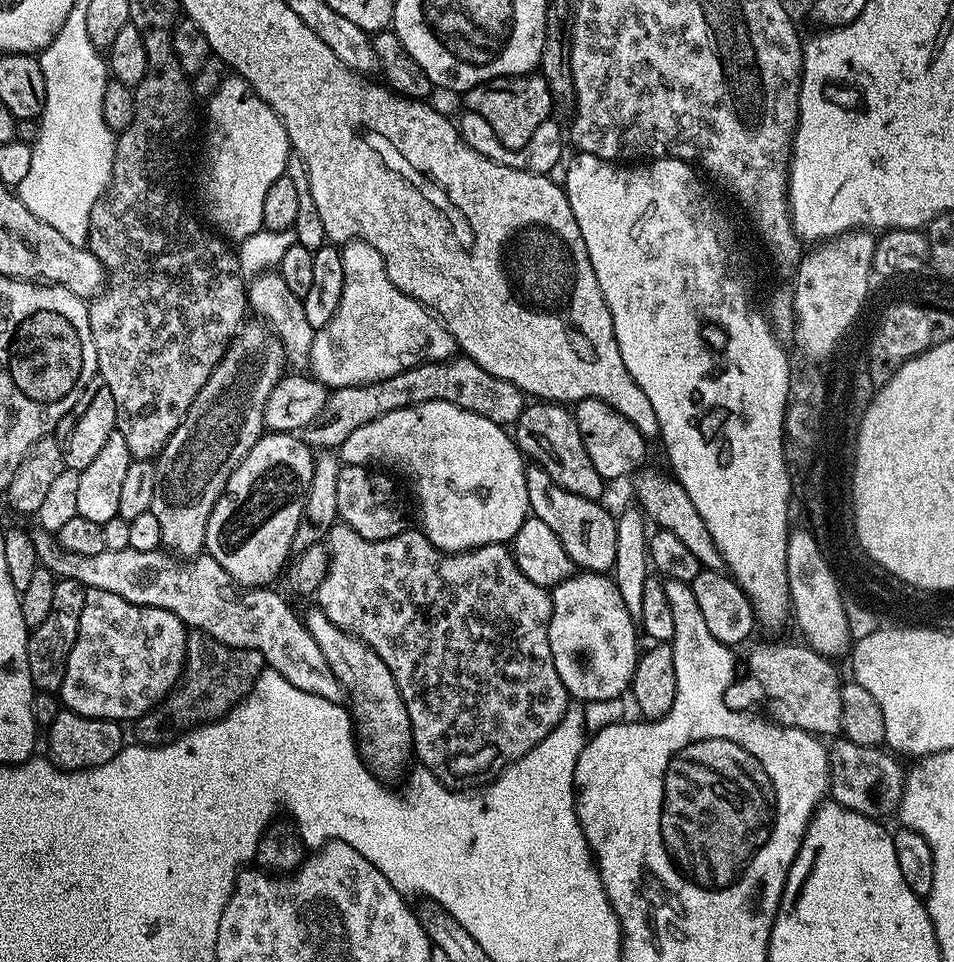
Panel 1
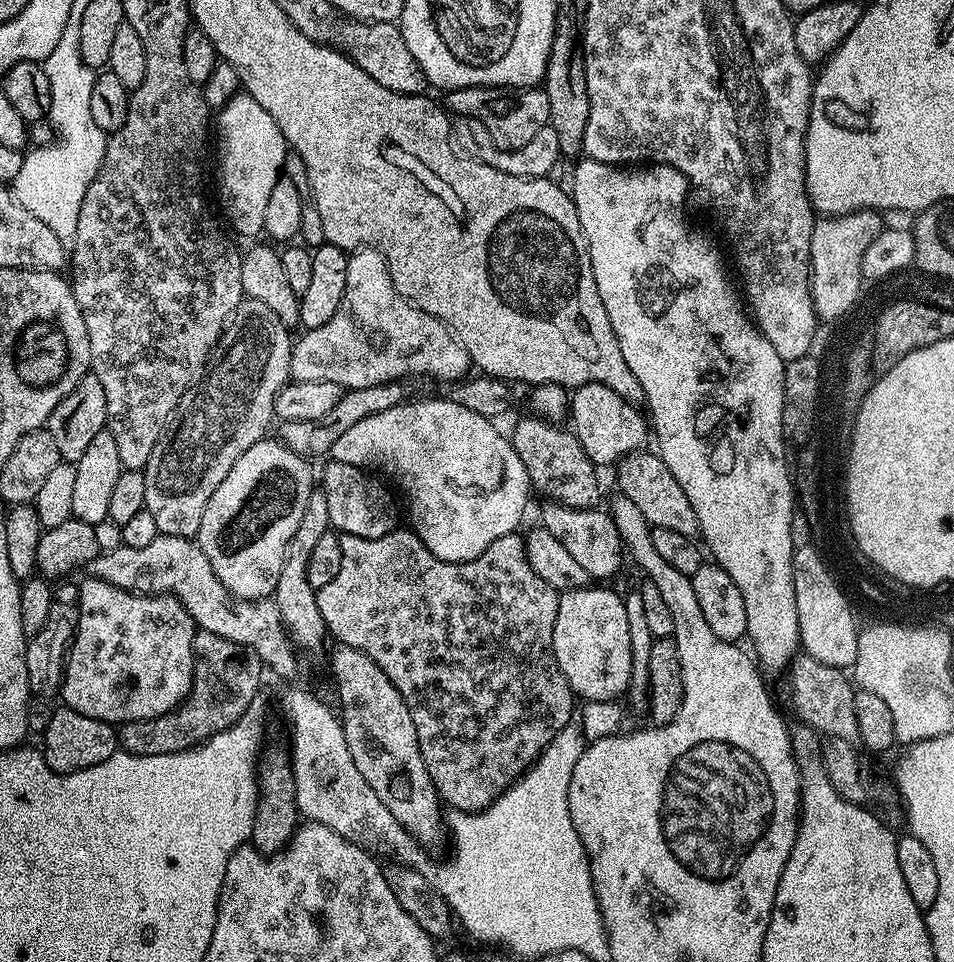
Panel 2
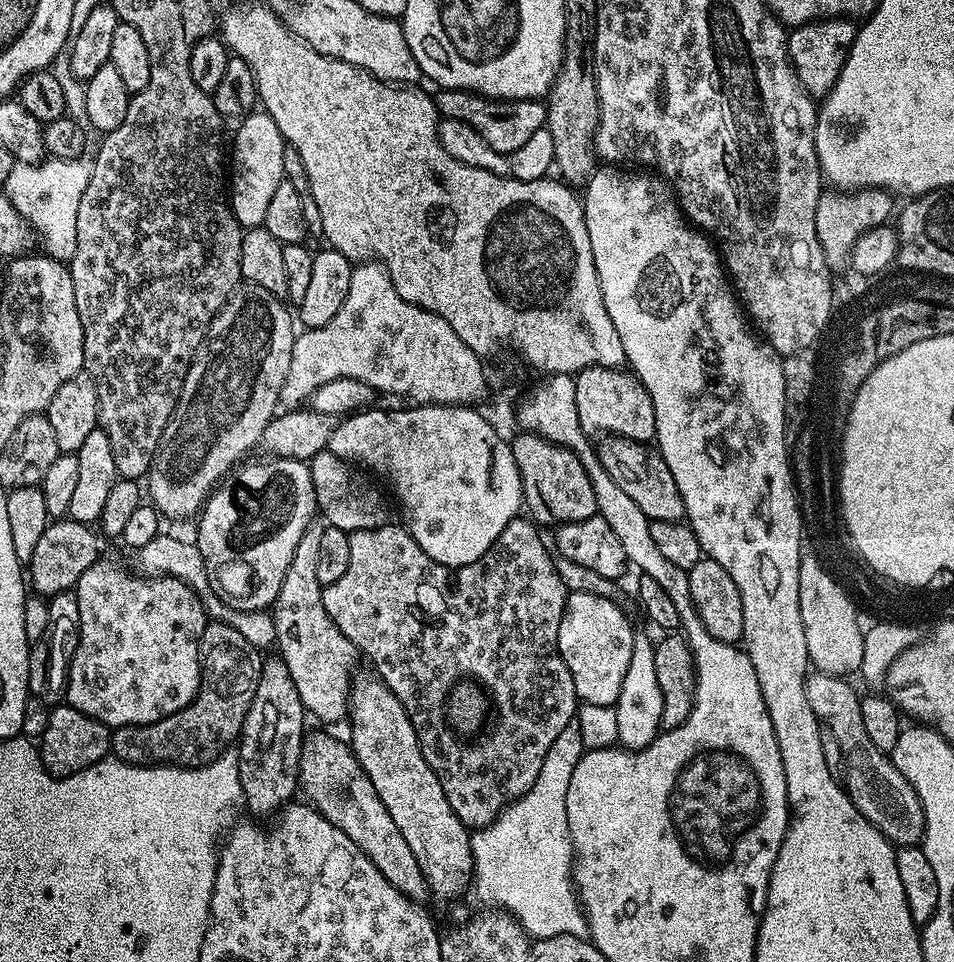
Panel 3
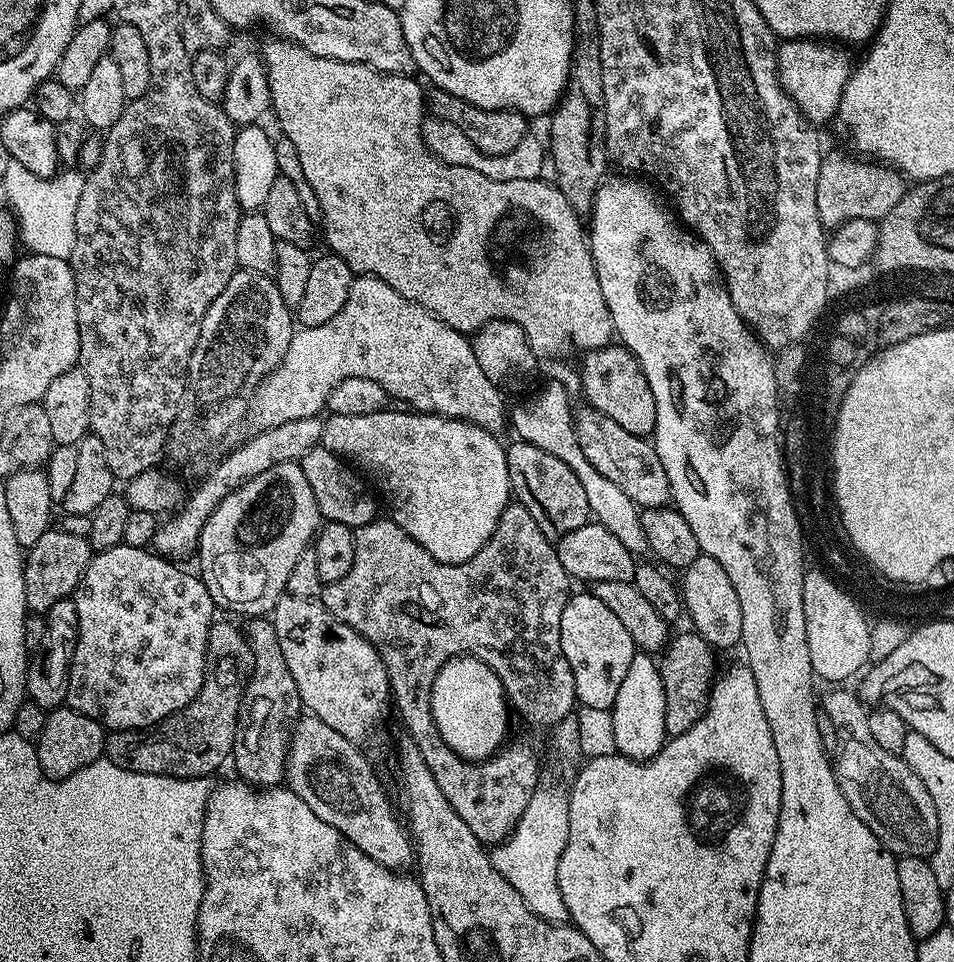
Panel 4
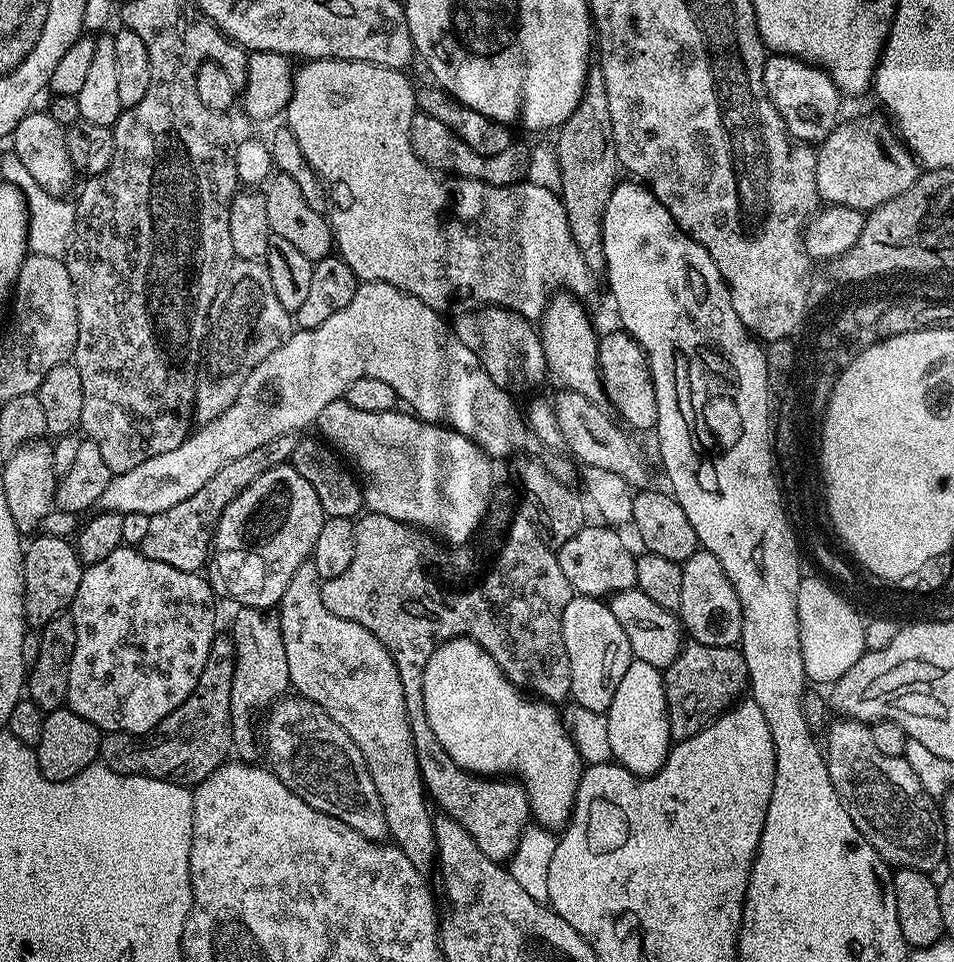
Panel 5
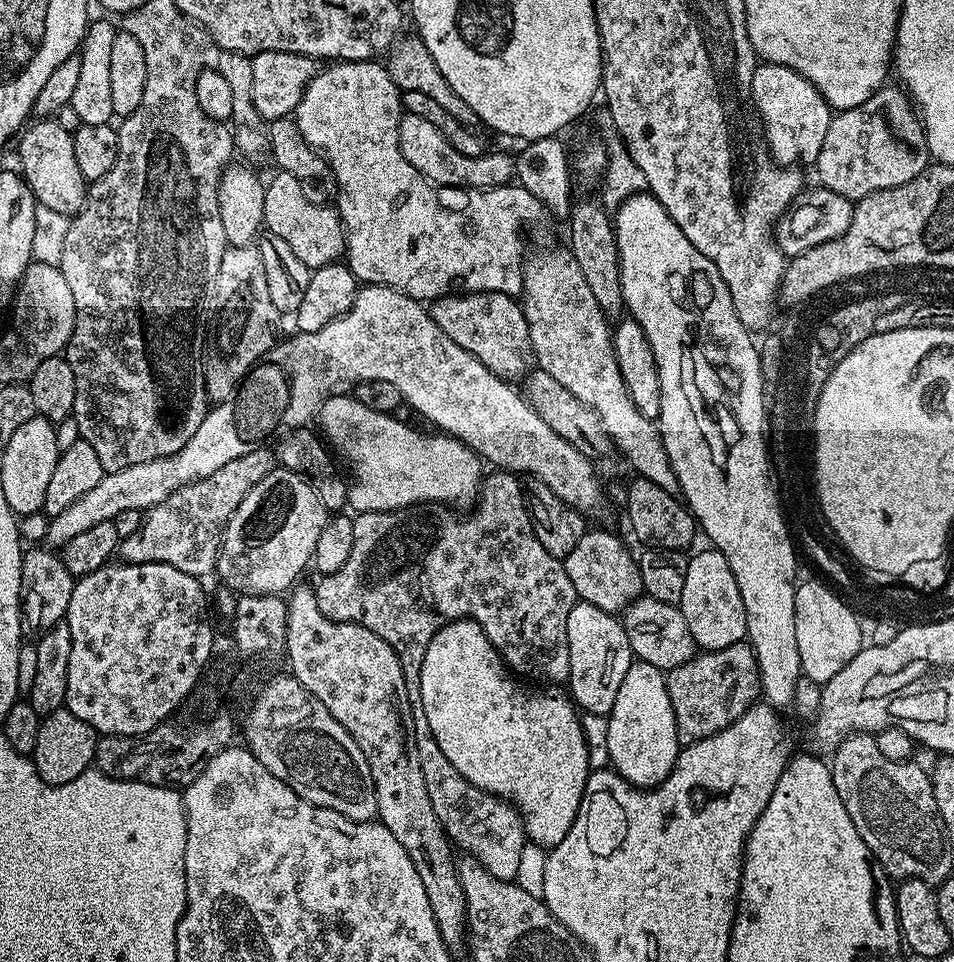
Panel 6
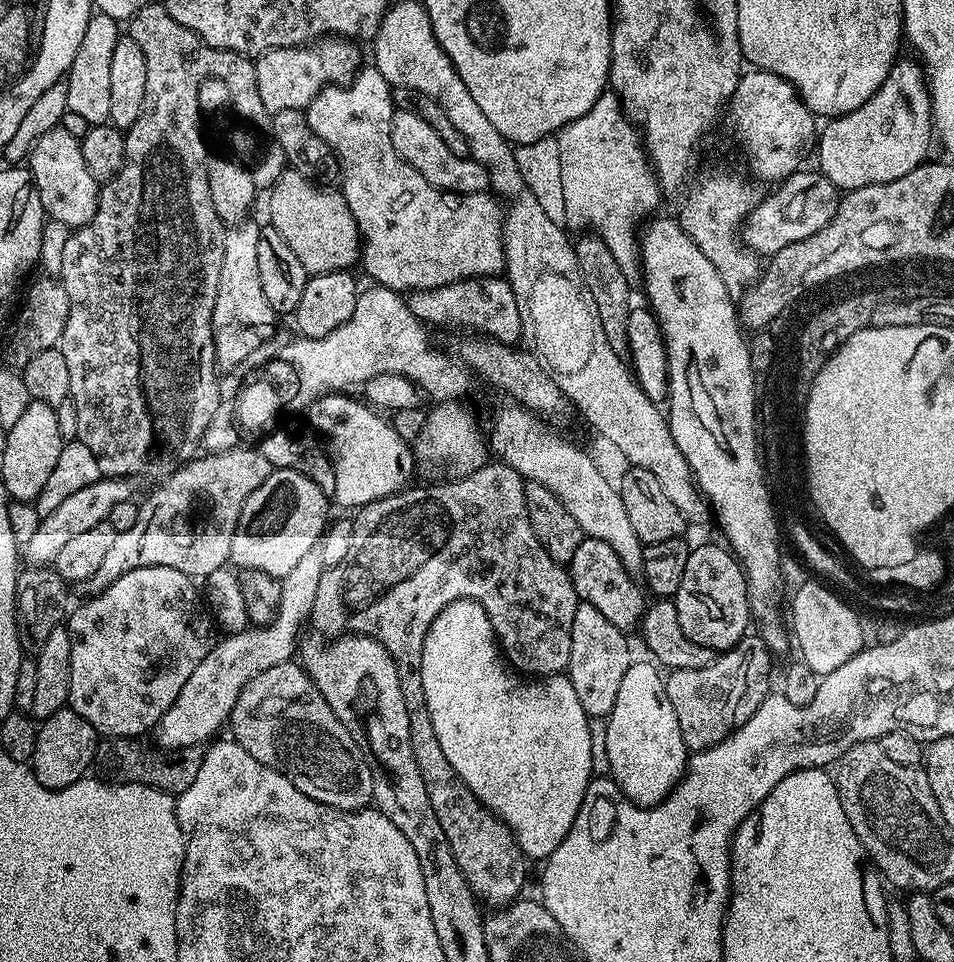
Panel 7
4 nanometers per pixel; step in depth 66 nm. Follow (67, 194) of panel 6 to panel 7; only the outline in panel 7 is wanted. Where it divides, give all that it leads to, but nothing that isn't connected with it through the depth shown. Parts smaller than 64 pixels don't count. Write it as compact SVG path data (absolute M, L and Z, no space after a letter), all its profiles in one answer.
M62 127L50 130L50 134L42 134L26 164L36 182L38 198L51 219L62 222L69 230L75 230L83 228L90 218L94 218L101 185L94 174L90 174L86 158L82 158L80 141L74 138L74 134L66 134Z

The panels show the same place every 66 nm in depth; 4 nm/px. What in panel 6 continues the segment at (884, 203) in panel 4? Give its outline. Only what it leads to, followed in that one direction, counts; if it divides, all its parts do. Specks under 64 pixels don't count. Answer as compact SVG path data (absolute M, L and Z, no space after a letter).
M882 87L870 98L866 98L862 106L845 108L833 115L830 130L826 130L822 150L814 165L814 171L820 175L819 183L823 187L834 190L834 194L842 194L847 200L855 202L878 190L890 190L894 186L902 186L902 182L910 182L910 178L918 178L918 174L922 174L922 170L928 167L930 153L924 125L921 117L914 111L909 93L903 87L900 88Z

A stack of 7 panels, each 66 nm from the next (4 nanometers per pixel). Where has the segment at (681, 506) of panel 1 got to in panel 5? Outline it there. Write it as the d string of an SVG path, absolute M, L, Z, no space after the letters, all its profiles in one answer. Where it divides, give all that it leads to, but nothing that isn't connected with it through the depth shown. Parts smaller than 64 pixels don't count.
M560 390L560 393L554 396L554 403L556 421L564 436L564 444L581 460L579 462L581 465L598 466L598 470L610 470L613 474L622 474L622 478L626 478L626 482L633 490L644 490L649 487L648 464L640 457L635 442L627 436L629 433L611 415L608 417L600 409L601 405L597 401L577 392Z

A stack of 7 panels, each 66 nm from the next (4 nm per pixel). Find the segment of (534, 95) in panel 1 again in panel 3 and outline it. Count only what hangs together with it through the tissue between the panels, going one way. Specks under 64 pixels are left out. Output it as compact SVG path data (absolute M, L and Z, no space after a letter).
M440 88L435 93L436 111L445 120L450 118L466 122L473 130L478 130L486 146L494 146L499 152L518 150L537 130L545 127L548 109L543 99L538 100L493 100L478 92L467 92L461 88Z

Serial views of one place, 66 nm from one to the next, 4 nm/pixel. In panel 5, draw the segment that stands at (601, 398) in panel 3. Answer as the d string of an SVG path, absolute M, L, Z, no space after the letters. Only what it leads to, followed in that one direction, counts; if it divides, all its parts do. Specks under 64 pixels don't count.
M615 331L608 332L605 336L603 333L599 337L600 380L604 383L607 403L610 402L616 407L615 415L629 429L637 428L640 432L651 433L658 422L658 402L654 390L654 378L648 365L648 356L641 350L640 343L629 332Z

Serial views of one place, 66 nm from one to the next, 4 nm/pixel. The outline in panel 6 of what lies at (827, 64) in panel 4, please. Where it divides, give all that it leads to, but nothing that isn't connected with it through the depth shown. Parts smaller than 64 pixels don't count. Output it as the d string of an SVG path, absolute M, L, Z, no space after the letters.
M760 62L754 70L752 102L763 123L764 139L772 151L773 160L785 166L815 165L834 115L820 91L802 78L802 74L786 66Z

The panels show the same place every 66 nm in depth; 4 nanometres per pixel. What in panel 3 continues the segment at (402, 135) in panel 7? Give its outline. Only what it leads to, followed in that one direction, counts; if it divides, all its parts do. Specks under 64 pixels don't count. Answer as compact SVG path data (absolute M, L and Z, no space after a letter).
M454 118L441 119L438 126L440 144L458 162L466 166L478 166L482 170L490 170L490 174L505 176L508 180L542 180L553 171L556 159L554 158L554 138L550 138L550 130L545 126L536 131L525 144L518 146L513 152L499 152L494 146L486 146L485 140L478 134L478 130L466 126L466 122L458 122Z

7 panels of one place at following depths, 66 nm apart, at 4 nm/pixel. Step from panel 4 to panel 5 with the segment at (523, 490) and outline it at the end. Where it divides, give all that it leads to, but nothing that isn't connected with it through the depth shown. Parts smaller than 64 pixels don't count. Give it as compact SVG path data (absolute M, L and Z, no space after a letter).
M517 454L510 460L512 476L520 483L518 492L522 497L523 507L549 545L565 544L569 538L574 538L574 534L578 534L578 530L586 527L586 519L584 520L585 497L579 491L576 493L571 488L573 486L571 483L559 480L549 465L547 468L542 461L535 460L534 457L528 455Z

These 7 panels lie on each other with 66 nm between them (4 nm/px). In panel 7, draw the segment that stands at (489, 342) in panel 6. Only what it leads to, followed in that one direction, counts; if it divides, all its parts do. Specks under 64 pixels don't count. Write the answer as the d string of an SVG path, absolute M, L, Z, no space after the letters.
M503 275L472 276L437 288L421 288L407 293L410 310L427 325L453 324L476 334L487 334L502 344L515 345L521 339L520 315L514 290Z

